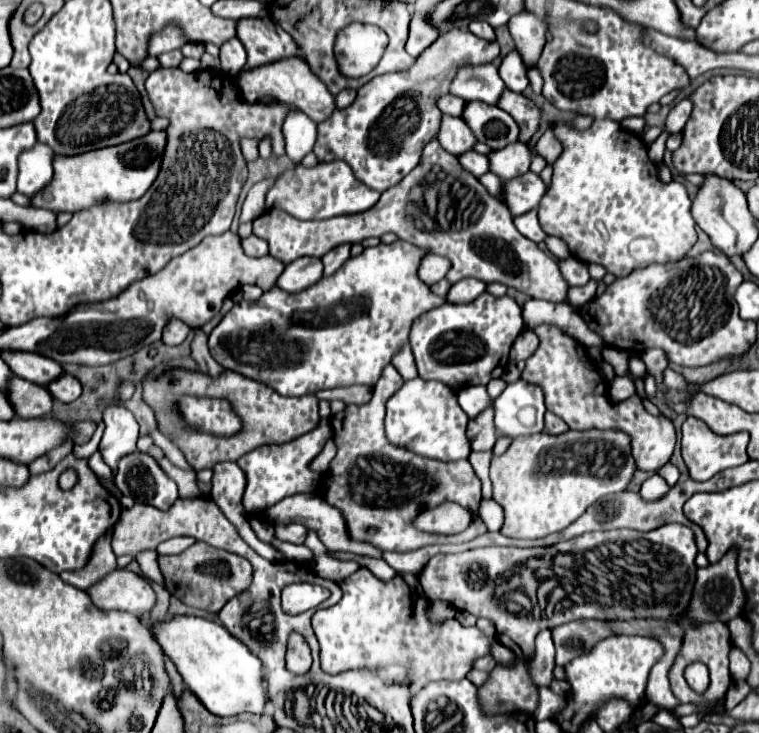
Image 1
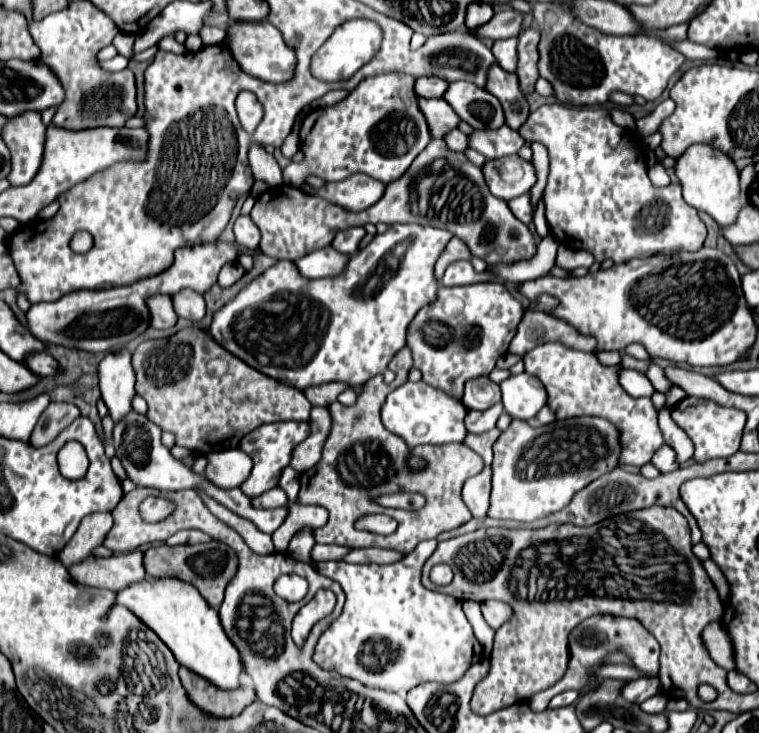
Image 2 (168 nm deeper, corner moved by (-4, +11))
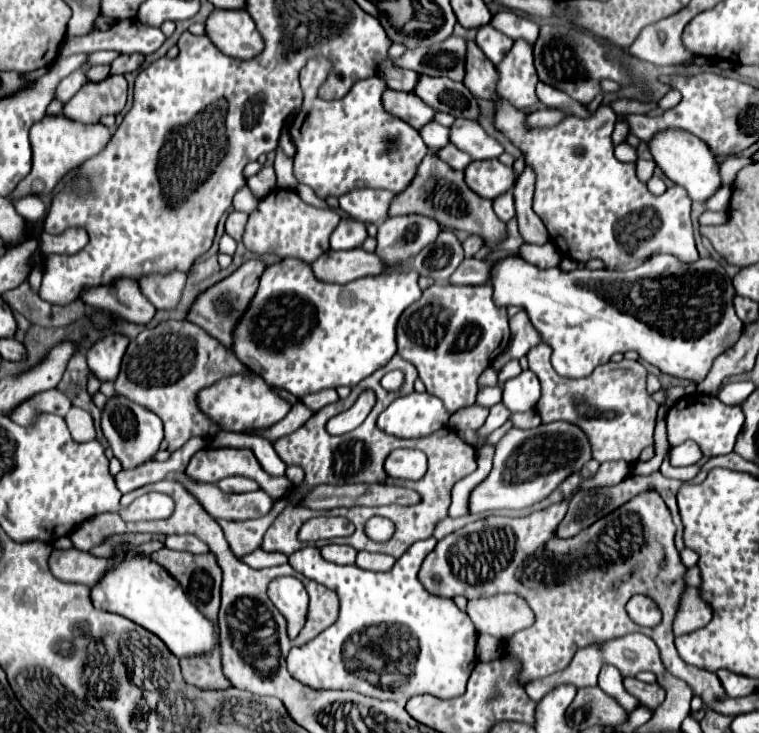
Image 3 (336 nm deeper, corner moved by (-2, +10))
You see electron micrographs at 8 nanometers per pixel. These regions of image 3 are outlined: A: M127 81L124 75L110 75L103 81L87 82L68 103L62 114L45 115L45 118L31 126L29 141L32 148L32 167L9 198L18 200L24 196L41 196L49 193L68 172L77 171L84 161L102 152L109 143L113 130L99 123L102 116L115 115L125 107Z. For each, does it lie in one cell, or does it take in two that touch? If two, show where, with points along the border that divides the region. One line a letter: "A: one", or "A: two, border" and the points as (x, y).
A: two, border (62, 113), (65, 117), (77, 120), (80, 123), (98, 122)

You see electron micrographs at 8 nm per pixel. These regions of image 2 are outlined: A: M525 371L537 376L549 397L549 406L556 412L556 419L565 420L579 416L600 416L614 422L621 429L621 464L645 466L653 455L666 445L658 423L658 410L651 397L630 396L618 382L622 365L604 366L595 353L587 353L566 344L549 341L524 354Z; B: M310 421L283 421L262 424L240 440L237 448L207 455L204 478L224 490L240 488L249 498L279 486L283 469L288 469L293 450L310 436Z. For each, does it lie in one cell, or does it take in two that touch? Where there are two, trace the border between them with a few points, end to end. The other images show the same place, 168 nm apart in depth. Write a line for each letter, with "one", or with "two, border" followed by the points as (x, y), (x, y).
A: one
B: two, border (238, 446), (249, 456), (251, 461), (250, 471), (240, 484), (240, 487)

